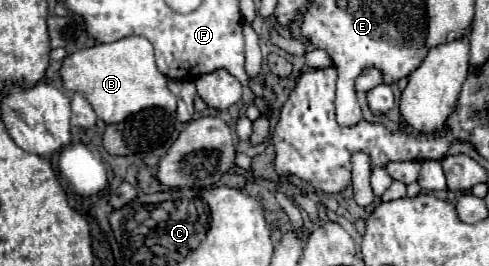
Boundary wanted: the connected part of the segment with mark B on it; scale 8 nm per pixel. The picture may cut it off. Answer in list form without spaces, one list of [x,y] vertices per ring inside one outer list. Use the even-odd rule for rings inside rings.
[[[128,36],[112,44],[96,44],[92,48],[76,50],[62,60],[60,76],[66,90],[84,92],[96,116],[106,124],[118,124],[152,106],[160,106],[170,112],[177,107],[176,96],[168,90],[168,78],[156,68],[152,44],[142,36]]]

